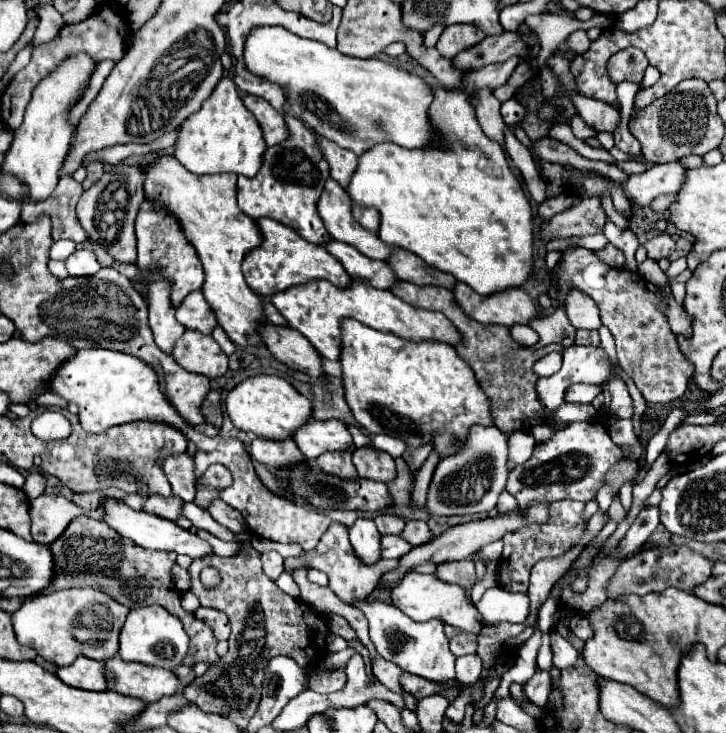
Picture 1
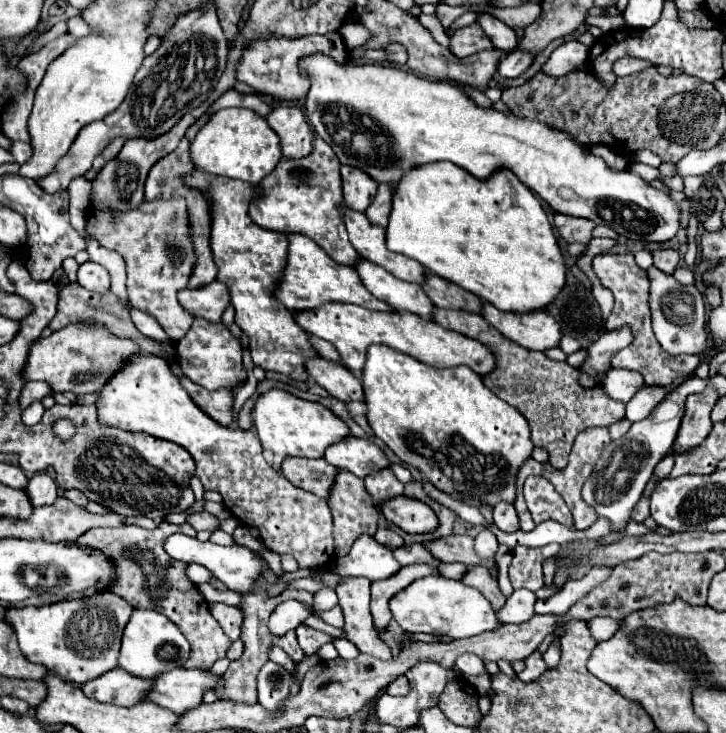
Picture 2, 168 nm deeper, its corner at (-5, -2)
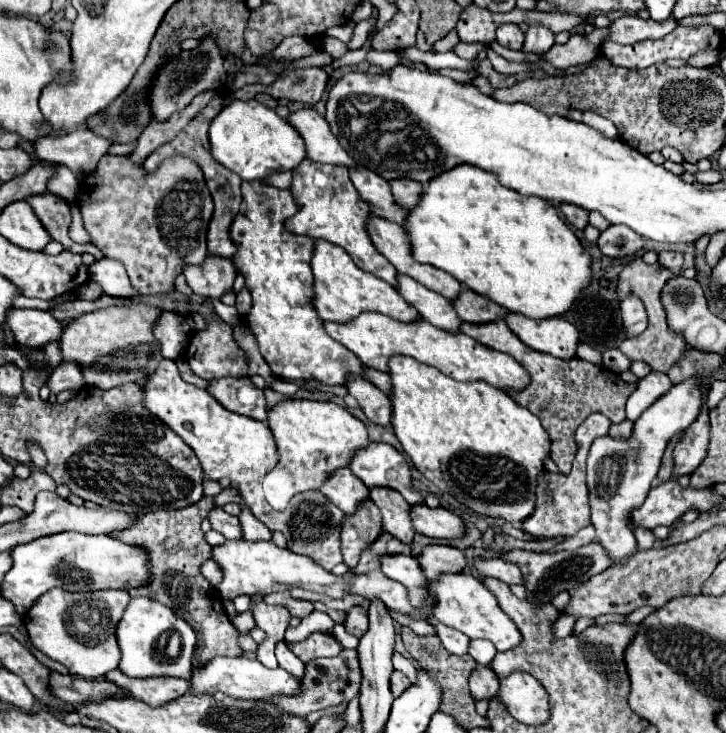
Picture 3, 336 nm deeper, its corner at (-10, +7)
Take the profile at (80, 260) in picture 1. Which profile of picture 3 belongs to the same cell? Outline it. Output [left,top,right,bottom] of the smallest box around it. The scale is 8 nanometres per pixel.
[88,258,138,296]

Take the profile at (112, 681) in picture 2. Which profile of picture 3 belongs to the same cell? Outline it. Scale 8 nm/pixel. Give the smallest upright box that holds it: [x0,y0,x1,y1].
[106,670,188,706]

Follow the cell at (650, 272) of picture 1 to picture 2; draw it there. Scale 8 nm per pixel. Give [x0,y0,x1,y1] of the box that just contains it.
[647,267,707,355]

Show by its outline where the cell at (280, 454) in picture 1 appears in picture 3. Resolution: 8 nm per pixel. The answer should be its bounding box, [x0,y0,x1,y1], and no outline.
[320,468,368,514]

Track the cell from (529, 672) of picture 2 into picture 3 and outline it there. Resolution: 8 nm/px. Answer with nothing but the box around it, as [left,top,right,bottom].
[552,616,576,638]

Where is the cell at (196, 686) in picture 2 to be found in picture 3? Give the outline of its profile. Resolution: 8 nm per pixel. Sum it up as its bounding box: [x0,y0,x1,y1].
[190,656,300,700]

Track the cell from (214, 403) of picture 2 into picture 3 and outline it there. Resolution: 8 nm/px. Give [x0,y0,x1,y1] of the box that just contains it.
[208,378,266,420]

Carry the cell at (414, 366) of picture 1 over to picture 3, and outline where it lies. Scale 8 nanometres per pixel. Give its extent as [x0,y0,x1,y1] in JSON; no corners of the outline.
[388,356,550,522]

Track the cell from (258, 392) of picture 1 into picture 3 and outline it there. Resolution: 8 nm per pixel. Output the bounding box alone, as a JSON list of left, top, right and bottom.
[264,398,366,510]

